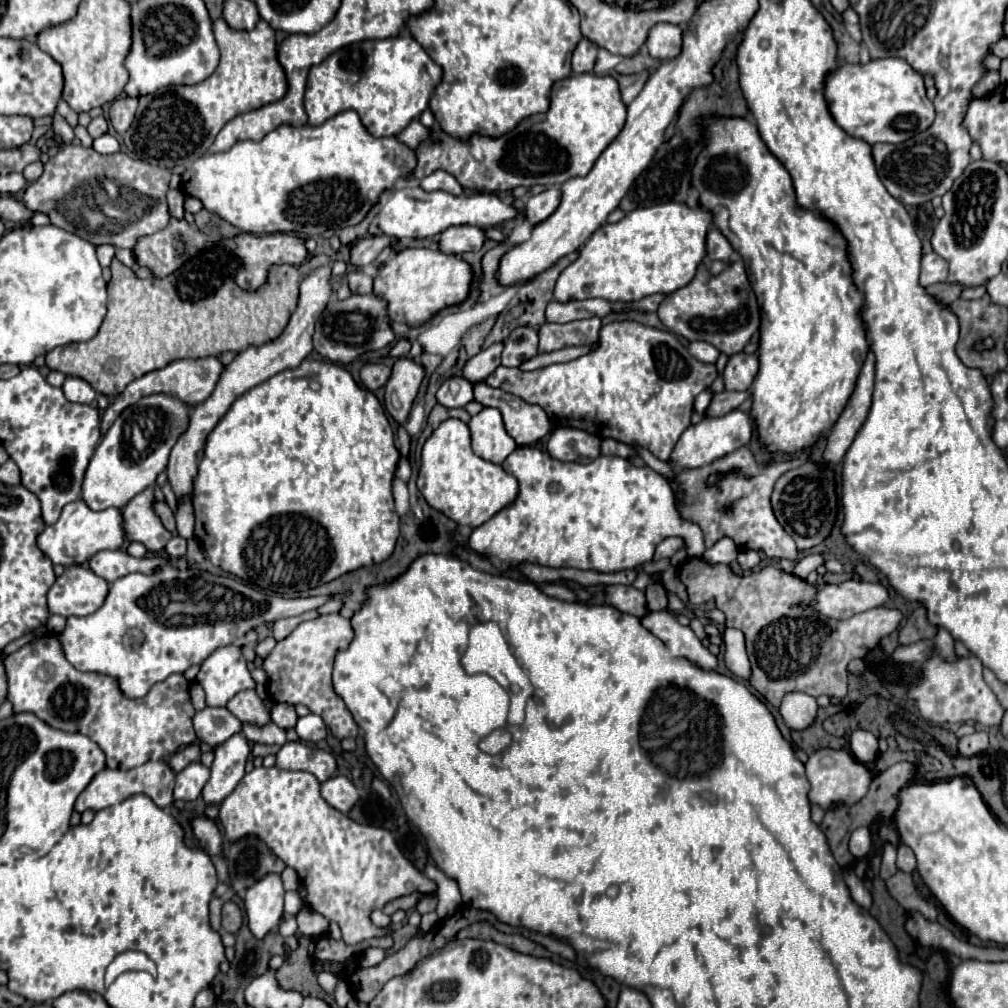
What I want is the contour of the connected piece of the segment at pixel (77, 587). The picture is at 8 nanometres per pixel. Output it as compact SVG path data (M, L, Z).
M69 566L63 576L55 580L55 584L47 592L49 612L61 616L87 616L95 612L105 596L109 584L97 576L91 568L85 566Z

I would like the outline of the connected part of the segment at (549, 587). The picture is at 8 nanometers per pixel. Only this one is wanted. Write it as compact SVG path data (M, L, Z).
M545 584L541 590L547 596L559 598L559 600L567 600L567 602L575 602L577 600L577 594L569 586L565 586L565 584Z

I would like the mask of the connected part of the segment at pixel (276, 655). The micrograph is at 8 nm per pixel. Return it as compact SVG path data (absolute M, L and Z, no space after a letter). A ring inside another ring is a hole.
M323 614L315 620L301 622L285 640L277 642L277 646L271 650L271 654L263 662L263 668L269 676L269 682L267 682L269 696L275 702L287 702L287 704L303 702L313 714L323 718L327 728L339 740L357 736L357 724L351 712L347 710L347 706L343 704L343 700L335 694L331 684L335 652L343 646L349 646L351 640L353 640L353 630L347 618L339 614Z

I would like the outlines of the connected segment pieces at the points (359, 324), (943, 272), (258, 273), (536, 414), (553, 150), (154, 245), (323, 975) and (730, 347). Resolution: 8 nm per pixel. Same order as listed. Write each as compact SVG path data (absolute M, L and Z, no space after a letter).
M353 294L347 300L337 300L333 298L321 318L317 320L315 326L315 350L333 362L351 362L357 356L385 348L393 342L393 330L389 328L389 318L387 318L387 304L381 298L375 298L373 294Z
M929 252L921 258L921 286L927 288L937 282L945 282L947 278L947 262L937 256L935 252Z
M241 234L235 238L233 252L241 258L237 284L245 290L259 288L267 278L267 268L273 264L301 264L307 258L303 242L291 234L251 236Z
M475 382L473 392L475 402L501 410L507 434L517 442L517 446L535 444L537 440L551 432L551 422L547 420L543 408L531 406L519 400L519 396L511 396L503 390L491 388L485 382Z
M577 74L551 88L551 106L545 114L533 114L499 138L471 134L467 140L453 138L437 124L429 138L415 148L417 166L407 180L423 180L435 170L445 170L469 190L511 190L515 186L553 186L573 176L585 176L599 154L621 132L625 124L625 104L621 102L617 80L611 76Z
M171 218L171 224L163 228L163 232L139 240L135 258L141 266L147 266L153 276L167 276L185 260L211 246L213 242L209 242L197 228L189 226L185 220Z
M319 972L319 984L321 984L321 988L323 988L327 994L333 994L339 982L341 982L341 980L339 980L337 974L333 974L333 972Z
M743 260L731 262L729 268L717 276L713 276L705 262L701 262L695 278L687 286L665 296L657 314L671 332L687 340L705 340L727 356L741 352L761 326L761 308L749 284Z

